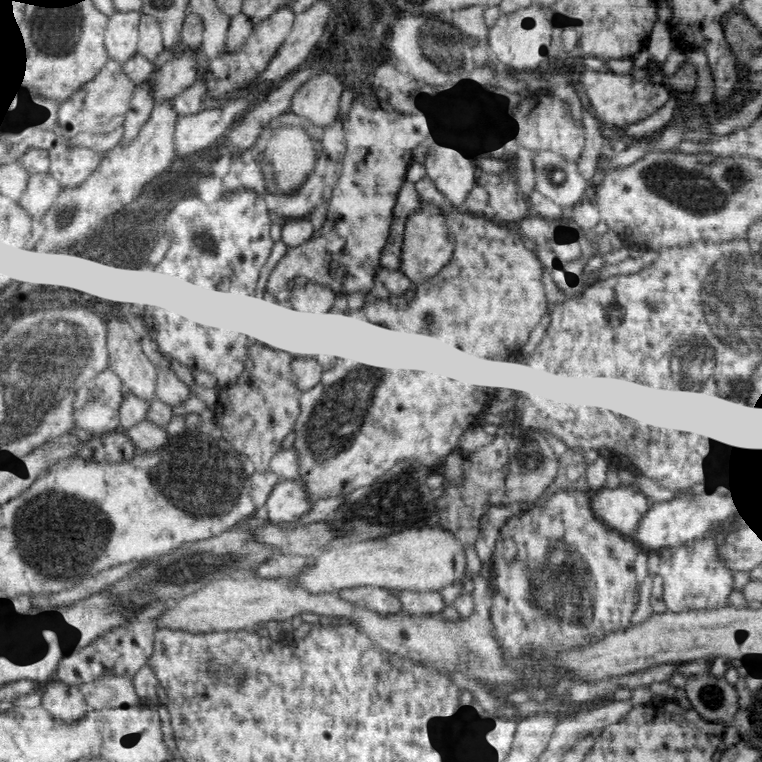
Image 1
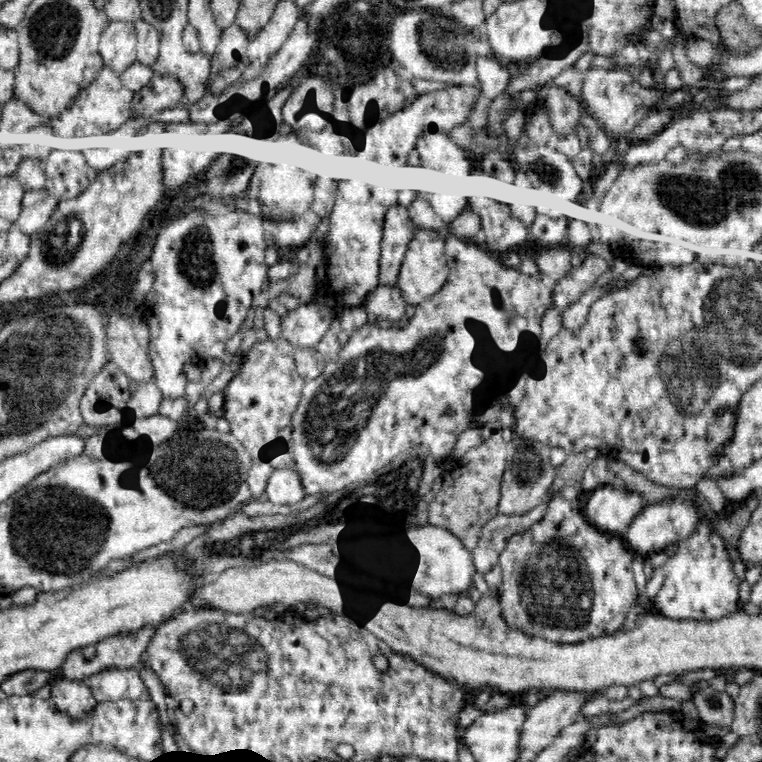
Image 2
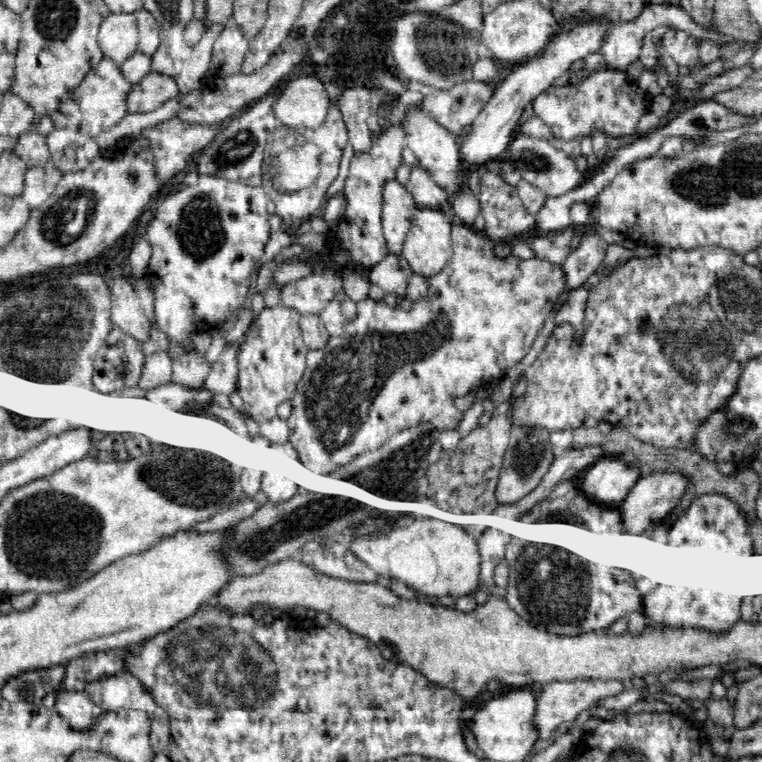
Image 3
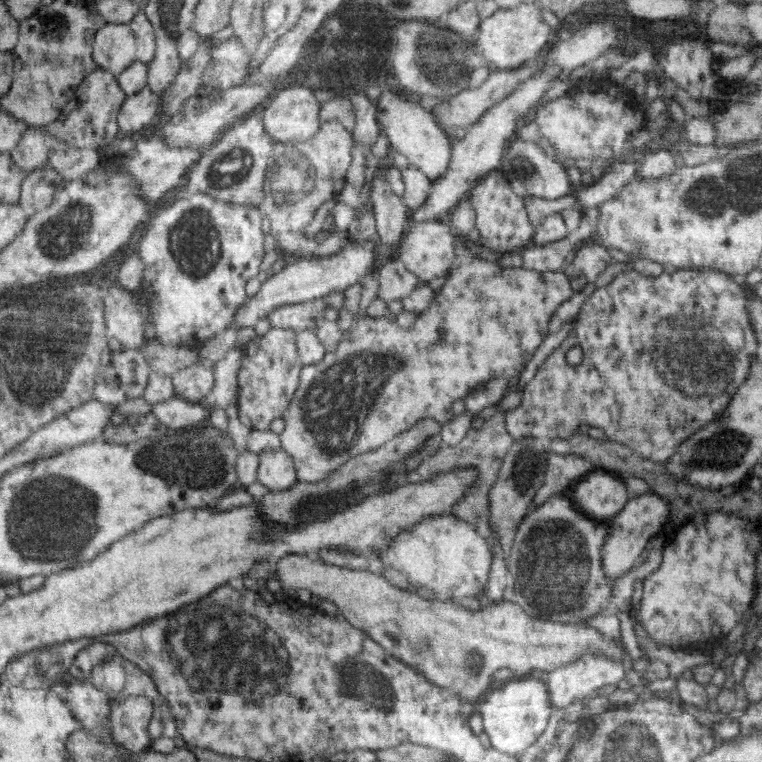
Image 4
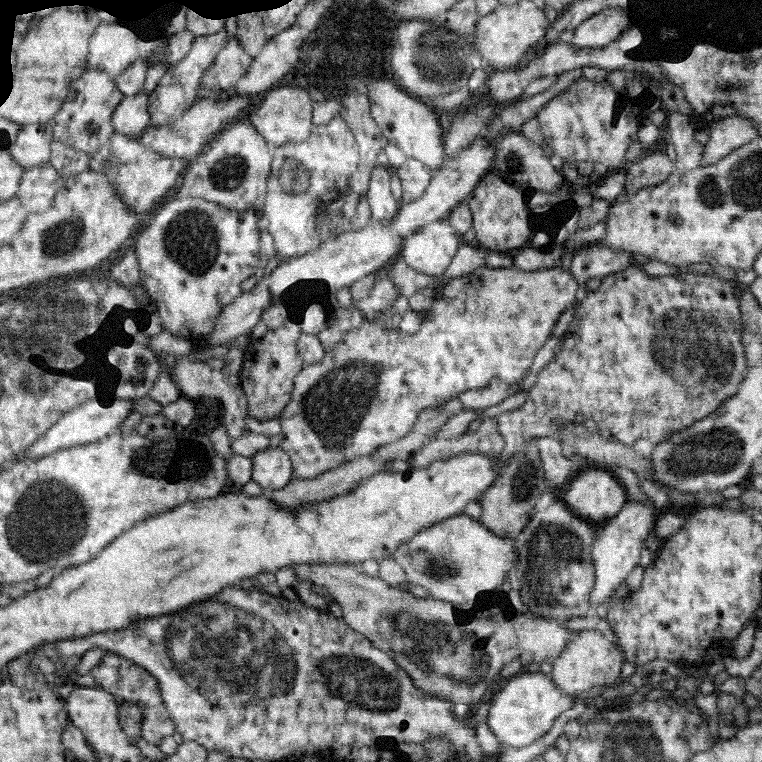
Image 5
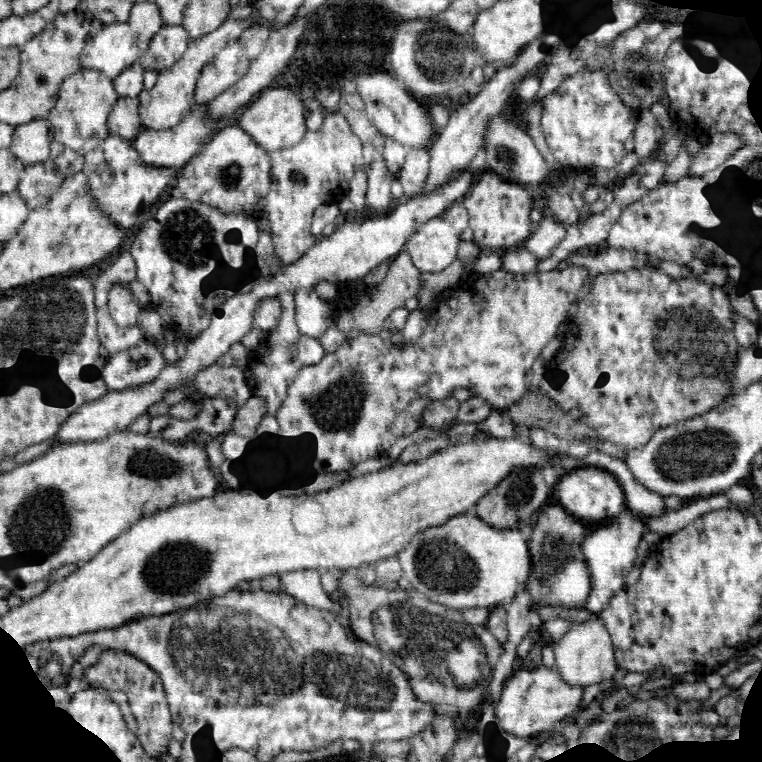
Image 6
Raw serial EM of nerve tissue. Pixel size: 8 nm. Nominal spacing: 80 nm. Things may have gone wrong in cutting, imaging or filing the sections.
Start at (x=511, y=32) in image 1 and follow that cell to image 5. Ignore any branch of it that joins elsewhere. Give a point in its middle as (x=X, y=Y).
(x=506, y=36)

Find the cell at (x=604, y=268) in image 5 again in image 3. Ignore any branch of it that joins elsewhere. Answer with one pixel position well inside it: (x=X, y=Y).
(x=584, y=261)

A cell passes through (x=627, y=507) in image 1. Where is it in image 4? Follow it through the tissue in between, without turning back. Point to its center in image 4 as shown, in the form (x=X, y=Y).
(x=600, y=496)

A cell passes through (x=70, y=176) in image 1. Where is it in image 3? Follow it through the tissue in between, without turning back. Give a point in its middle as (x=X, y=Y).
(x=70, y=152)

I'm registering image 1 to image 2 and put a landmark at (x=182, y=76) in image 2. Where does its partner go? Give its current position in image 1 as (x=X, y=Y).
(x=184, y=66)

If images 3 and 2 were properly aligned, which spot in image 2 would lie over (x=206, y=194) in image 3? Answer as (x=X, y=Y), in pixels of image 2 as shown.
(x=201, y=221)

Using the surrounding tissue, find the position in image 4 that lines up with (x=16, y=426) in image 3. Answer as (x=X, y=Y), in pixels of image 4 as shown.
(x=19, y=410)

